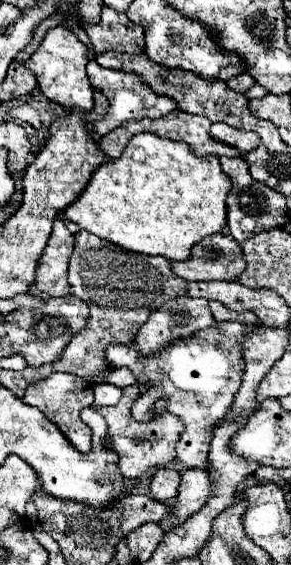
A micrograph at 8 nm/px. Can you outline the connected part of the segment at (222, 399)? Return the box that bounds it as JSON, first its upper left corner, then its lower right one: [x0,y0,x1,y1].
[106,322,254,468]

